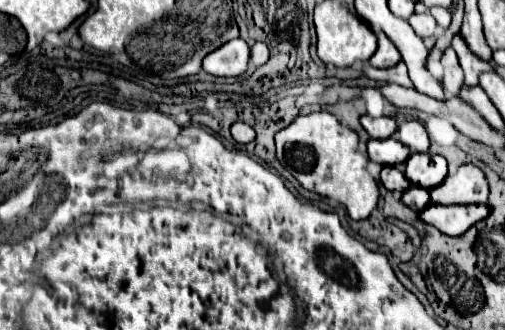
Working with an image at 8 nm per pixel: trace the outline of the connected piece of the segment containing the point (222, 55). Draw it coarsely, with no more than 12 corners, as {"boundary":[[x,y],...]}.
{"boundary":[[239,37],[207,55],[203,69],[215,77],[247,71],[249,45]]}

